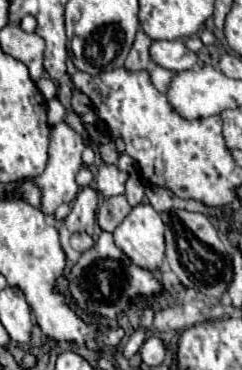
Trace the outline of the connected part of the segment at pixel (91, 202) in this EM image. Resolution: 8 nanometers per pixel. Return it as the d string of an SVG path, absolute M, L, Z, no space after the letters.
M87 186L77 194L73 210L65 218L65 226L69 228L69 232L87 232L93 236L95 208L97 208L97 190Z

